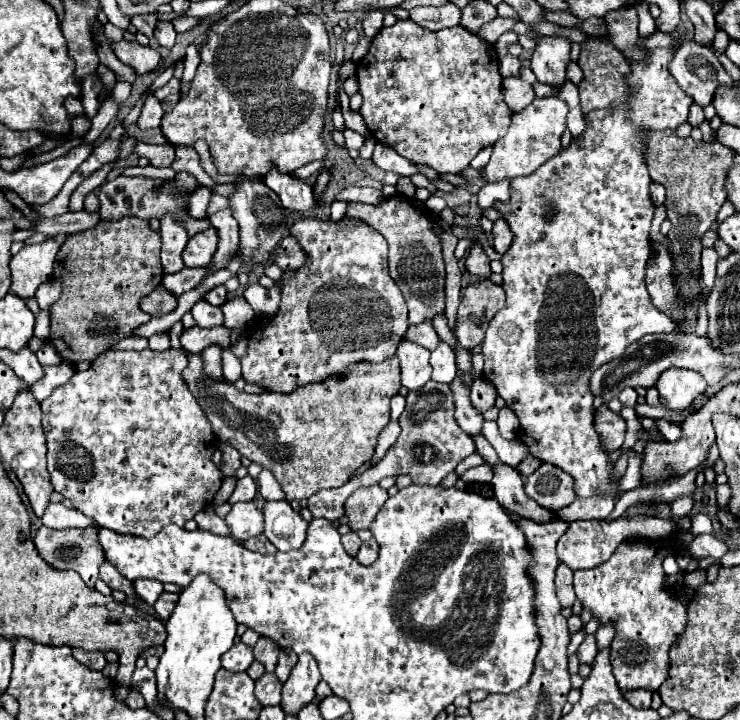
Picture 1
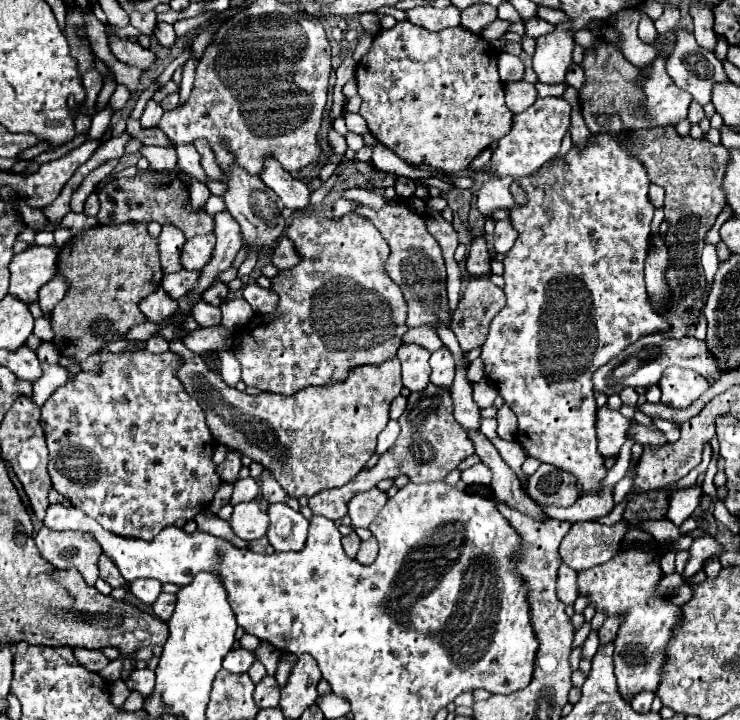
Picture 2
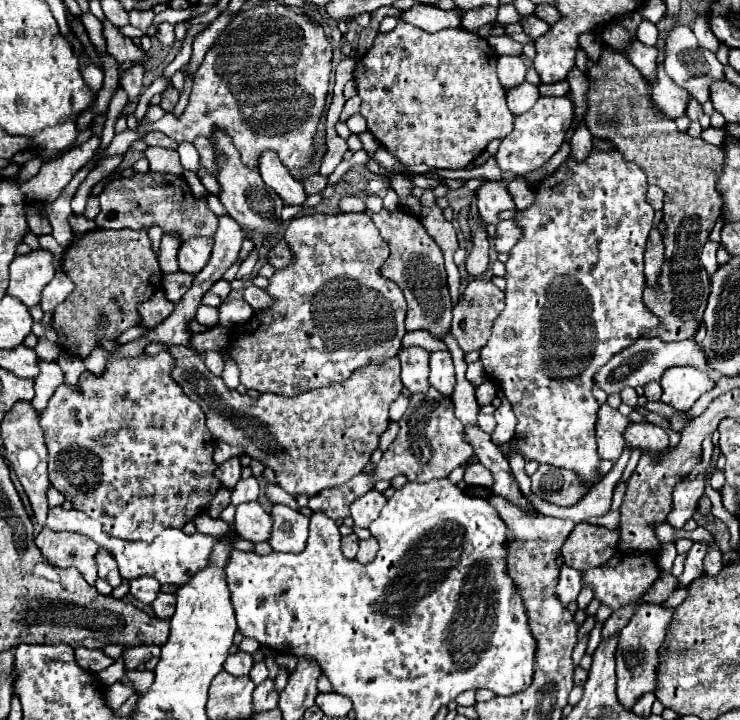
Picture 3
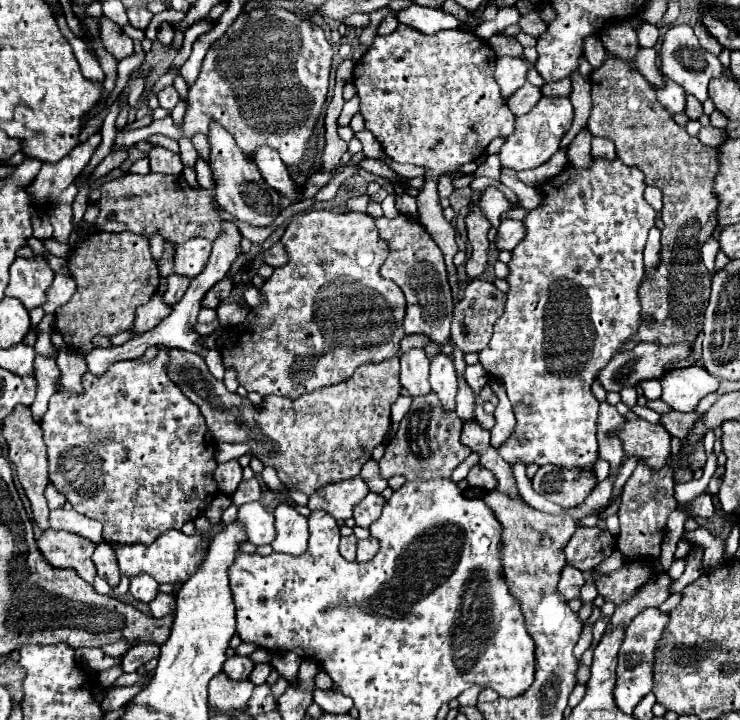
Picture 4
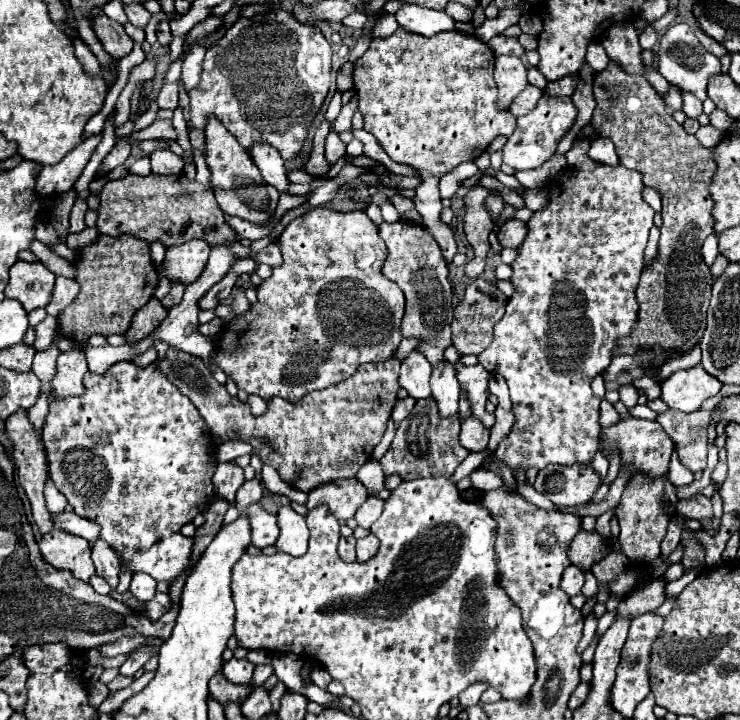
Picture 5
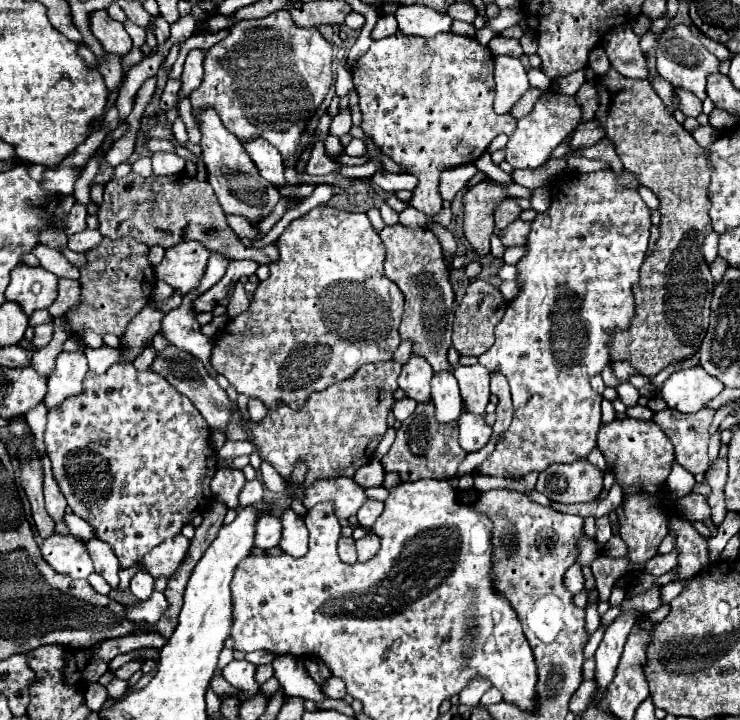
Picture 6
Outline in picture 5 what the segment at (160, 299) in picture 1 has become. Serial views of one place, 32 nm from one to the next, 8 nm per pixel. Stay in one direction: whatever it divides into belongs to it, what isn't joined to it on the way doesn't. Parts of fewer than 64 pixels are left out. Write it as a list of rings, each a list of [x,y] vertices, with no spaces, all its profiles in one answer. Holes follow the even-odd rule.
[[[152,298],[144,308],[140,308],[136,312],[136,316],[134,316],[134,320],[126,332],[126,342],[136,344],[136,342],[144,340],[144,336],[152,334],[158,328],[160,320],[164,320],[166,314],[168,314],[168,310],[160,304],[160,300]]]

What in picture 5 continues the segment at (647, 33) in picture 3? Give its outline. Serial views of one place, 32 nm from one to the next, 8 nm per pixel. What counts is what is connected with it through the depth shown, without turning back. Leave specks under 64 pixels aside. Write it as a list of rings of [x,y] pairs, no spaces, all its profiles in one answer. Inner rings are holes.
[[[648,26],[648,28],[644,28],[640,32],[640,46],[642,46],[642,50],[650,50],[656,44],[656,40],[658,40],[658,34],[656,34],[656,30],[652,26]]]

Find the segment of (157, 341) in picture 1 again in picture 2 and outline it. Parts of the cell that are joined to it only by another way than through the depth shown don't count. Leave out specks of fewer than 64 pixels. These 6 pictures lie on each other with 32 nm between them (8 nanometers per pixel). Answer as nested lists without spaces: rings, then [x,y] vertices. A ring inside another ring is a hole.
[[[150,338],[148,342],[146,342],[146,350],[148,352],[152,352],[152,354],[159,354],[169,350],[169,342],[166,340],[162,340],[162,338]]]

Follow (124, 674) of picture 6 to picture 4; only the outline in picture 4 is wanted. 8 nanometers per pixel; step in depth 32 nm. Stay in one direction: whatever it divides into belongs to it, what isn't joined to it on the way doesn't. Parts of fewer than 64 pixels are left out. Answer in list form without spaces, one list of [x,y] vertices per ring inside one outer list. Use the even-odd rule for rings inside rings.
[[[139,643],[132,647],[124,656],[122,661],[122,672],[131,673],[138,670],[148,660],[158,657],[160,646],[154,643]]]

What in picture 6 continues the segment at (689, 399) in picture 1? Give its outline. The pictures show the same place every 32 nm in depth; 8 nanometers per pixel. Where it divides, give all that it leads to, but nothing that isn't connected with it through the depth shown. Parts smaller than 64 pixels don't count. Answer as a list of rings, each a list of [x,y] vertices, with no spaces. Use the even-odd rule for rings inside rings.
[[[700,366],[682,368],[674,372],[662,386],[660,396],[666,400],[668,408],[684,414],[694,414],[702,410],[714,396],[724,390],[724,384],[704,372]]]

